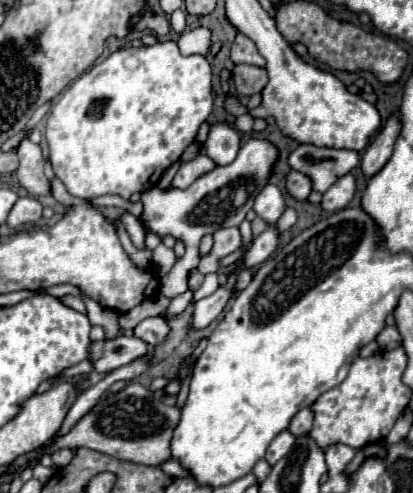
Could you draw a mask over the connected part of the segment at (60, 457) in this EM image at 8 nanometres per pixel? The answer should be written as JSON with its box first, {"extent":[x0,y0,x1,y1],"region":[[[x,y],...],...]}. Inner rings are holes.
{"extent":[51,449,73,467],"region":[[[57,449],[57,451],[51,455],[51,459],[53,459],[53,463],[55,463],[57,467],[65,467],[65,465],[73,459],[73,451],[71,451],[71,449]]]}

